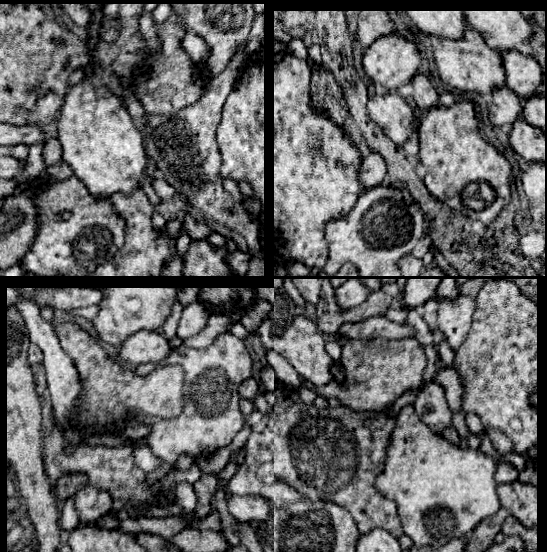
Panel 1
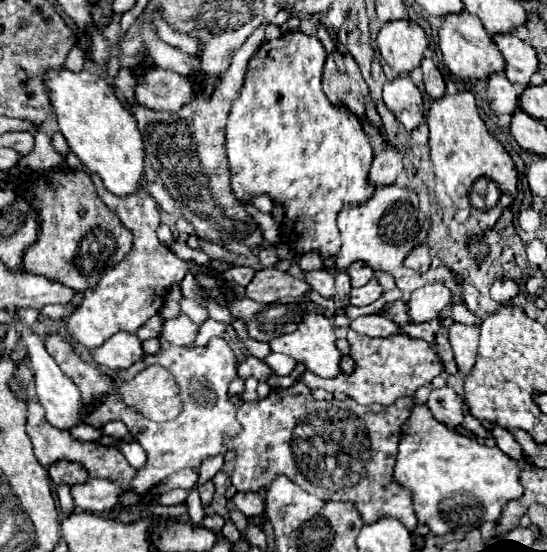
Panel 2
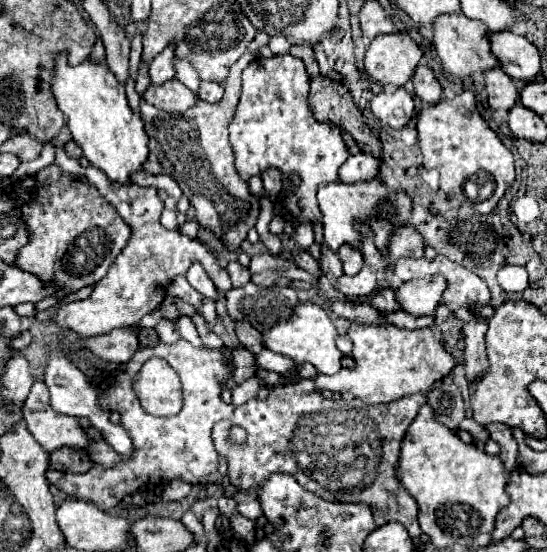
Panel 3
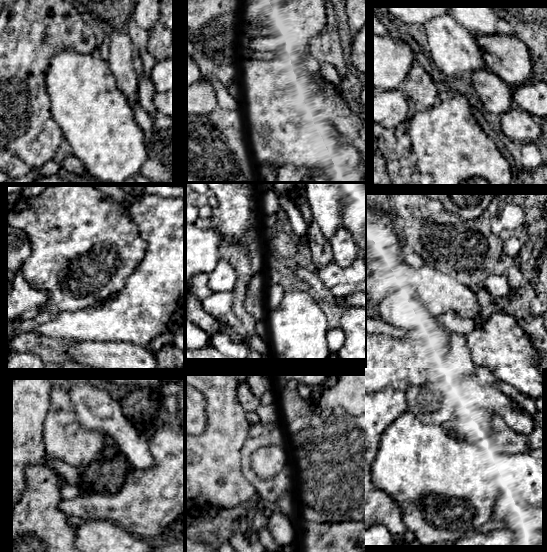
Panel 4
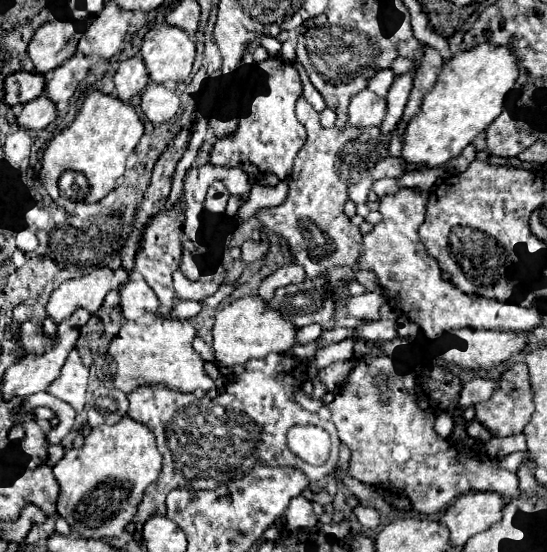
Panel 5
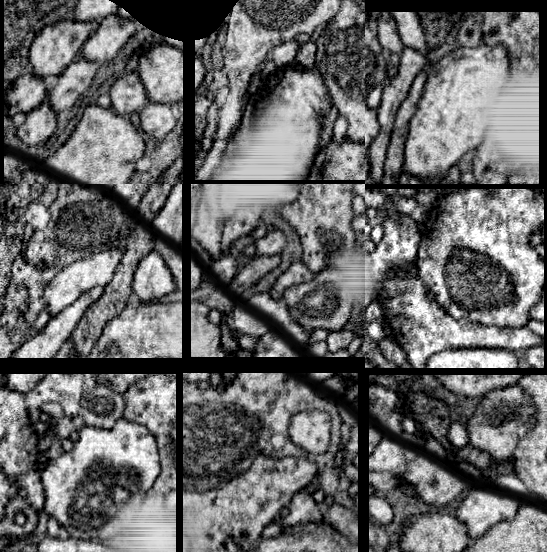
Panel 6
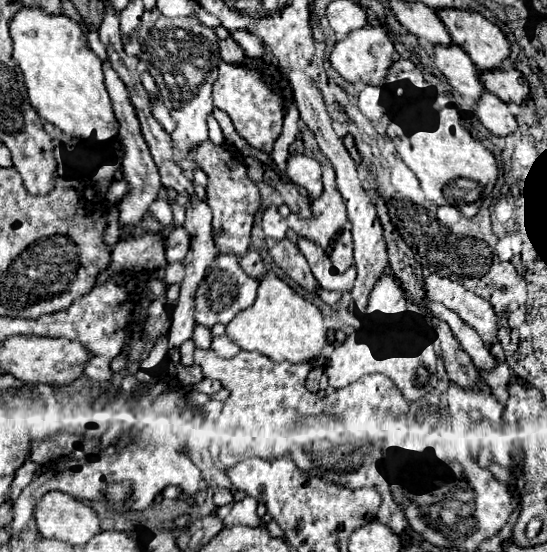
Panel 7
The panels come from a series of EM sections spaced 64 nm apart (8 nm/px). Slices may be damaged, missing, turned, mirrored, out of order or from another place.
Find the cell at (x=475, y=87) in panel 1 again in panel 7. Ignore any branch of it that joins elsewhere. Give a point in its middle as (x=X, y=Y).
(x=418, y=18)

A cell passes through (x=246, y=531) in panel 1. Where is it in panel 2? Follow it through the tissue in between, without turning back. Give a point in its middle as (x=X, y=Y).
(x=235, y=514)

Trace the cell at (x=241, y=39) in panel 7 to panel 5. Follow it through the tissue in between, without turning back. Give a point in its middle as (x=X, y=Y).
(x=272, y=45)

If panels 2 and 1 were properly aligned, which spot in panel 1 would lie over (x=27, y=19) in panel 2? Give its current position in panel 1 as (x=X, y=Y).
(x=34, y=33)

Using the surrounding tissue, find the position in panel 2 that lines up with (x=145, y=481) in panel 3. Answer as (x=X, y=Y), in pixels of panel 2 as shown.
(x=151, y=484)

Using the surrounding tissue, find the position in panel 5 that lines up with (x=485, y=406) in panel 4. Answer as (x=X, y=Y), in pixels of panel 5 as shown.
(x=48, y=419)

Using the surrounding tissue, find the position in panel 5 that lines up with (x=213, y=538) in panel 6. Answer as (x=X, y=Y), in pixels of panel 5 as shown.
(x=211, y=532)

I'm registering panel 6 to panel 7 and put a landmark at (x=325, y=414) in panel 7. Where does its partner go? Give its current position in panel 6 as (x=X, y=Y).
(x=210, y=407)

